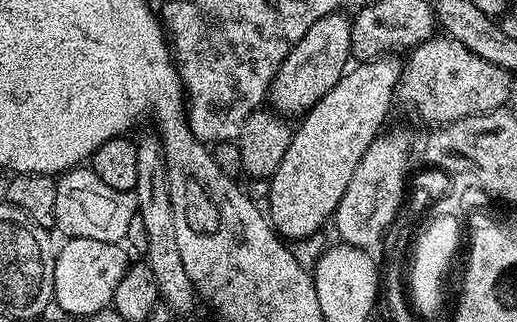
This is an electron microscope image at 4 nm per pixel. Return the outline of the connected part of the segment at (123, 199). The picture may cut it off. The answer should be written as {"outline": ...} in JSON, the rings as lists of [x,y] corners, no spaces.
{"outline":[[[81,165],[63,172],[56,179],[56,188],[58,189],[58,197],[54,201],[54,217],[56,218],[54,227],[55,230],[60,230],[64,237],[106,241],[107,243],[120,243],[127,240],[130,221],[138,214],[135,191],[110,189],[110,185],[105,185],[88,165]]]}

